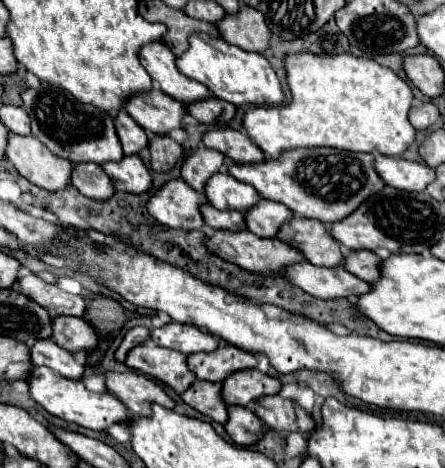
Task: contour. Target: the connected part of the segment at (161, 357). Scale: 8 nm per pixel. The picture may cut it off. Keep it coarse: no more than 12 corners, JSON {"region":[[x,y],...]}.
{"region":[[137,346],[125,364],[183,394],[195,382],[187,354]]}

